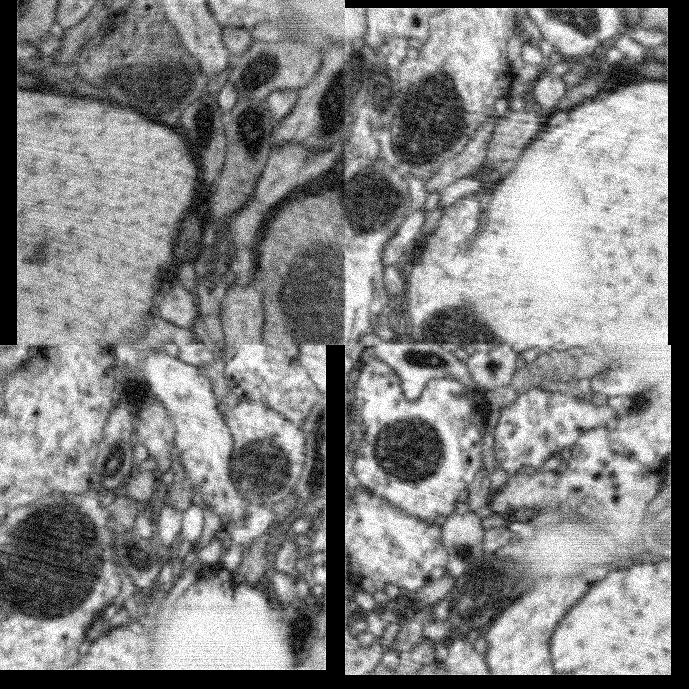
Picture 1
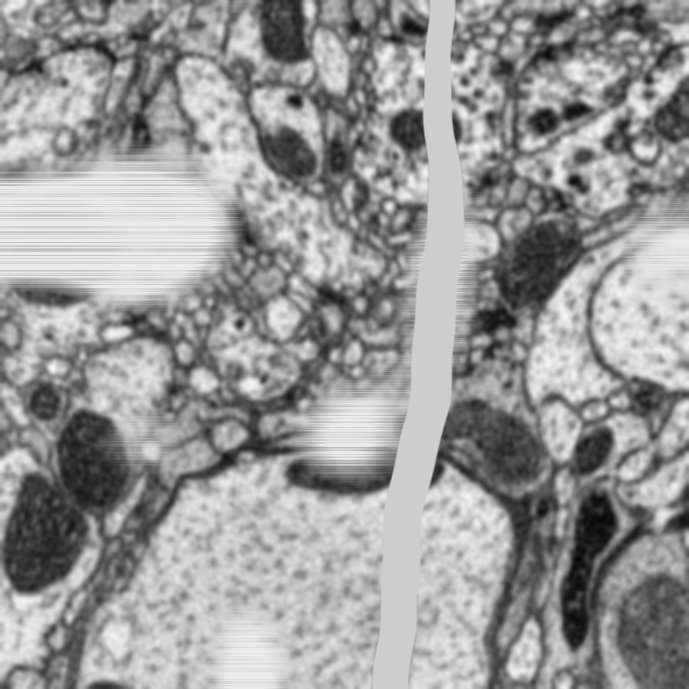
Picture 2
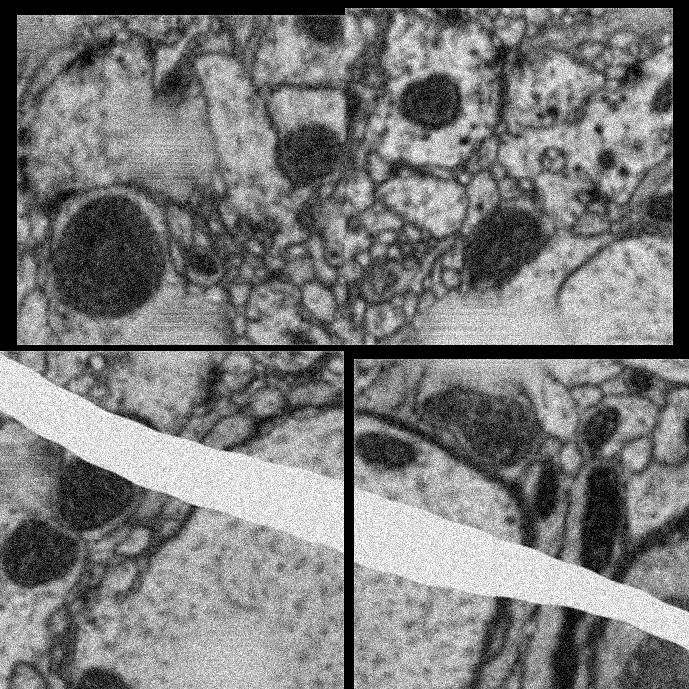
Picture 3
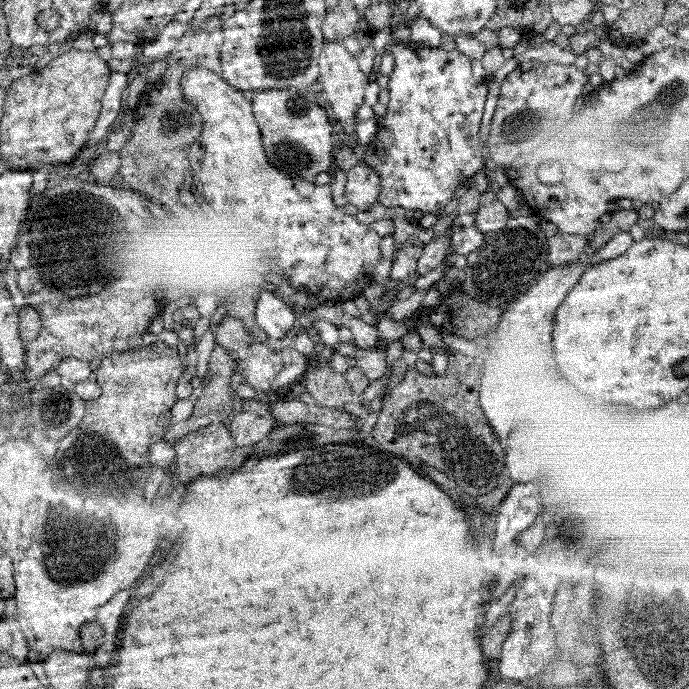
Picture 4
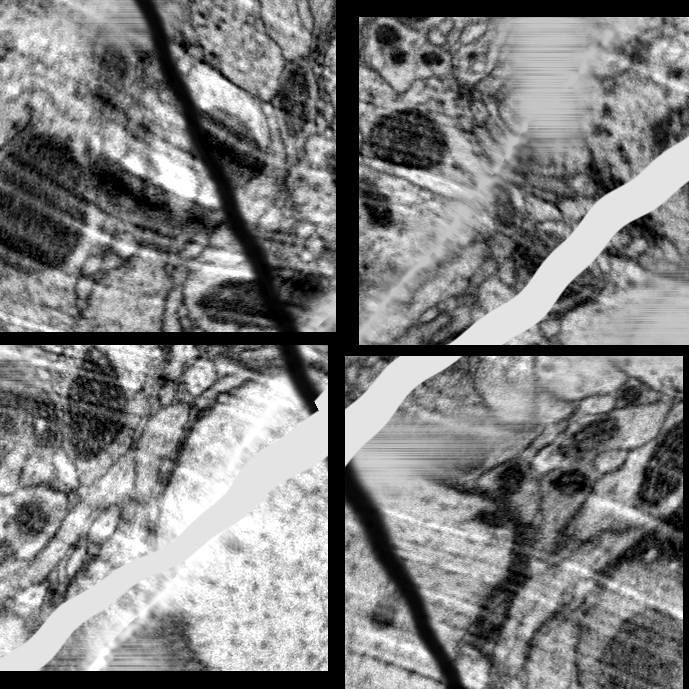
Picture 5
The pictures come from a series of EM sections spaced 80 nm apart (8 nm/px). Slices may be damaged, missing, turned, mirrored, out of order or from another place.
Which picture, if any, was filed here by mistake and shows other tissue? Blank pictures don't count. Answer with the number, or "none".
none

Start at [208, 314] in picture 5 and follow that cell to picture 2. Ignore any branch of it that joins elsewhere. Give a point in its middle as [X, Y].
[241, 359]

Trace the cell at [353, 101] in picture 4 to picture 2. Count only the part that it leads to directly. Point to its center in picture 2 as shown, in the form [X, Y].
[333, 63]

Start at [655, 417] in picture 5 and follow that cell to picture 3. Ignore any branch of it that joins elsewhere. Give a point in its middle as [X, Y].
[604, 428]

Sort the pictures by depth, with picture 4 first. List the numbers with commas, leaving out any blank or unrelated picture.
4, 2, 3, 1, 5

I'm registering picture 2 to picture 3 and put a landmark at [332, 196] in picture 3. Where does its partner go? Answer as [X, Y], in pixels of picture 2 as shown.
[305, 197]

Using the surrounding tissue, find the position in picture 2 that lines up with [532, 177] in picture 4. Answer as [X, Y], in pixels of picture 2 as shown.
[561, 173]

